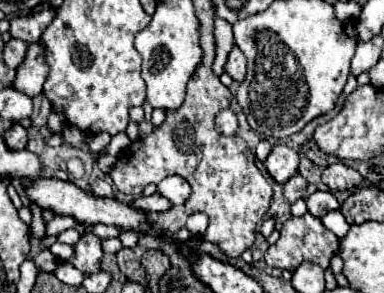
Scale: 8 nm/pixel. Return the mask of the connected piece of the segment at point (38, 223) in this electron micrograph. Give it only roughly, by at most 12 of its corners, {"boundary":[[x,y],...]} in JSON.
{"boundary":[[31,205],[33,237],[45,237],[45,221],[41,217],[41,209]]}

